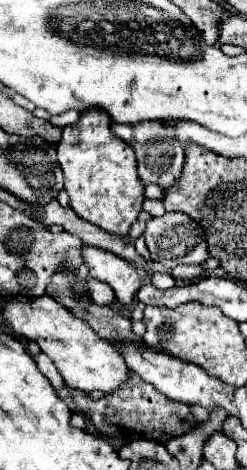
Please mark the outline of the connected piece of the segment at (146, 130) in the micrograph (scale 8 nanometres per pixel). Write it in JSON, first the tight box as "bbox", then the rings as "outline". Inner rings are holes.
{"bbox":[113,120,183,188],"outline":[[[149,120],[149,122],[139,122],[139,124],[113,124],[113,132],[123,138],[127,144],[135,148],[137,154],[137,174],[143,180],[143,184],[159,184],[161,188],[169,188],[183,170],[183,148],[177,144],[177,138],[171,132],[165,132],[165,124],[159,124],[159,120]],[[173,148],[179,148],[173,152]],[[173,156],[173,158],[167,158]]]}

